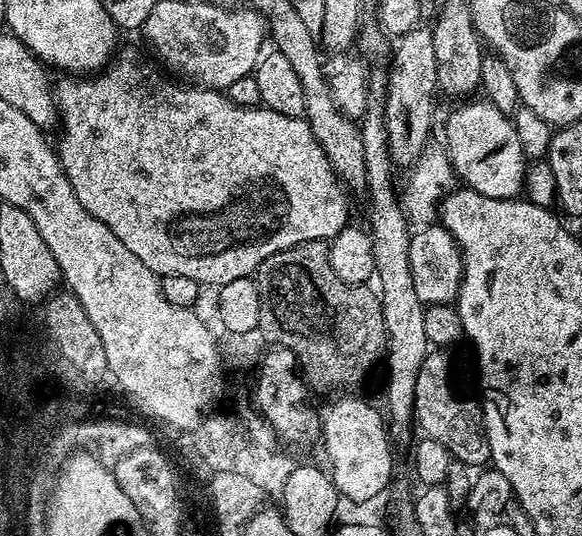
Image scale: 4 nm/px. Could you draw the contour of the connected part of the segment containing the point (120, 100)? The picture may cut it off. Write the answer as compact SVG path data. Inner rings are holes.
M124 49L105 69L93 75L66 75L61 78L62 82L54 85L54 99L58 103L62 129L56 140L56 152L68 175L68 183L72 183L72 191L76 191L76 199L84 203L84 211L96 215L100 223L104 223L108 231L112 231L112 235L116 235L116 239L120 239L120 243L124 243L124 247L128 247L128 251L144 263L144 267L168 277L184 275L184 279L192 279L199 287L221 287L224 283L232 283L232 279L257 274L264 259L280 251L309 241L326 241L346 228L351 220L350 205L346 202L347 190L334 173L305 117L289 117L265 107L238 105L225 92L216 89L187 87L177 80L168 79L153 60L145 61L136 50Z

